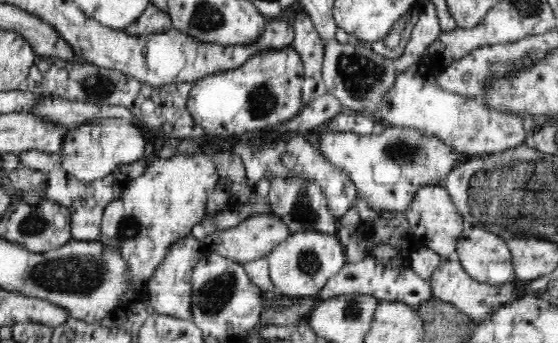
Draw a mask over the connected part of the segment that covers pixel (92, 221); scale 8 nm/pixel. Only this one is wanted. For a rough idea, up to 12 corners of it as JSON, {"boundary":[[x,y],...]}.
{"boundary":[[21,152],[48,177],[45,199],[72,215],[72,240],[99,241],[105,209],[131,179],[117,171],[82,182],[59,154]]}

